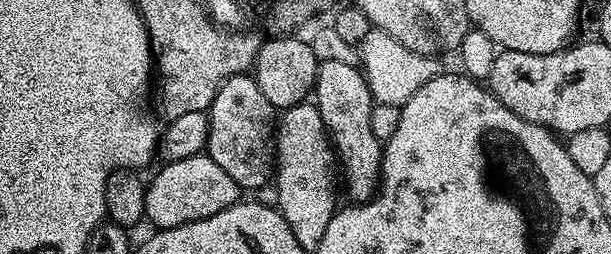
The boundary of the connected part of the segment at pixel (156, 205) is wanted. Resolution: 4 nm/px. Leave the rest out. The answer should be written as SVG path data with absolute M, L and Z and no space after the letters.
M207 153L165 162L159 168L144 191L144 217L153 222L156 230L178 228L187 222L206 220L206 216L218 216L218 212L226 212L226 208L241 201L240 186Z

